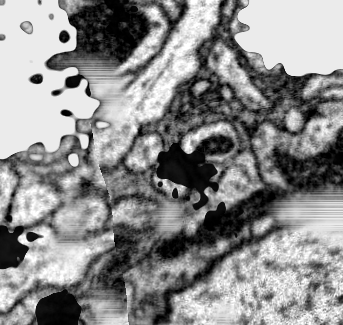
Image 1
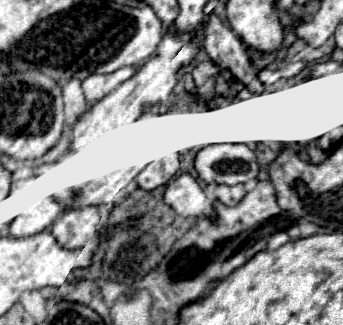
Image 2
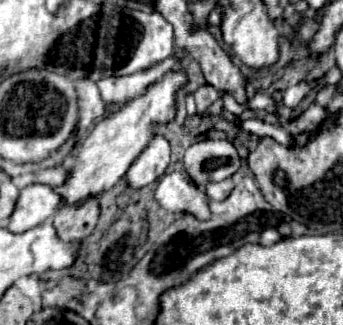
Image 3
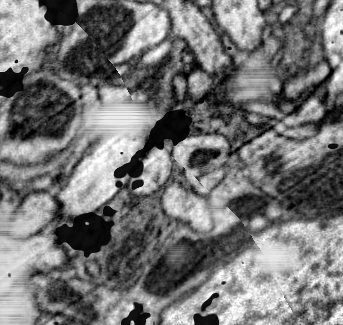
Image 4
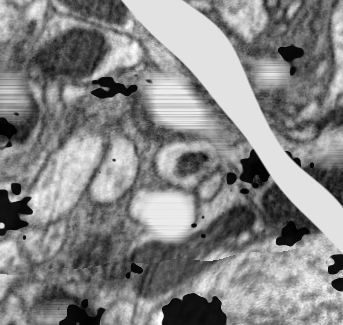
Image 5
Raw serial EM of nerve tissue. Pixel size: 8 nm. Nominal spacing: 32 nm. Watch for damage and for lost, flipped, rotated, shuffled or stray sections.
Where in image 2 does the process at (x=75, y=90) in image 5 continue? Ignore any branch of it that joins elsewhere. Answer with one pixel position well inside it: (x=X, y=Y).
(x=96, y=87)

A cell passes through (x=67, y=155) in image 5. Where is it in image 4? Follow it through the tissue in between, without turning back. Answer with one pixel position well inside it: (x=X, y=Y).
(x=107, y=166)

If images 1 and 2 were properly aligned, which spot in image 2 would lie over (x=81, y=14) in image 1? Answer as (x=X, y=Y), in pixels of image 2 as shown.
(x=69, y=7)

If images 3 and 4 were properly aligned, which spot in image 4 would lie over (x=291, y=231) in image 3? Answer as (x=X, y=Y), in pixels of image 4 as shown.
(x=279, y=214)

